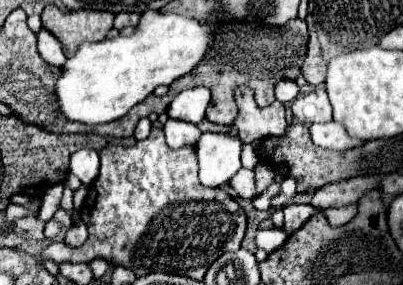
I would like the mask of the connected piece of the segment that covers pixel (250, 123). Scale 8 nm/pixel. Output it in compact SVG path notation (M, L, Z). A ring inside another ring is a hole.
M246 85L237 87L234 97L239 112L233 121L233 127L239 131L243 143L253 143L255 139L267 135L281 135L287 127L283 103L275 101L271 107L259 109L251 89Z

